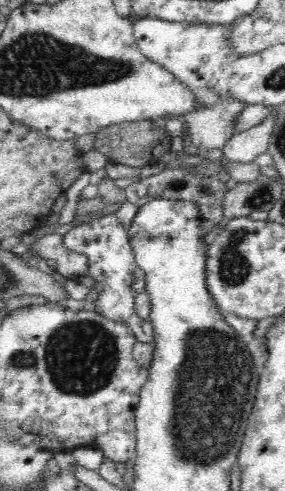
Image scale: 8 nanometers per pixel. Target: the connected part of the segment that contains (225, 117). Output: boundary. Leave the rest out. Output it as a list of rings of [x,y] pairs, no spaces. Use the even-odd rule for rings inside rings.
[[[229,95],[212,106],[183,116],[189,126],[190,138],[198,155],[203,150],[222,148],[235,135],[238,117],[247,107],[245,100]]]

